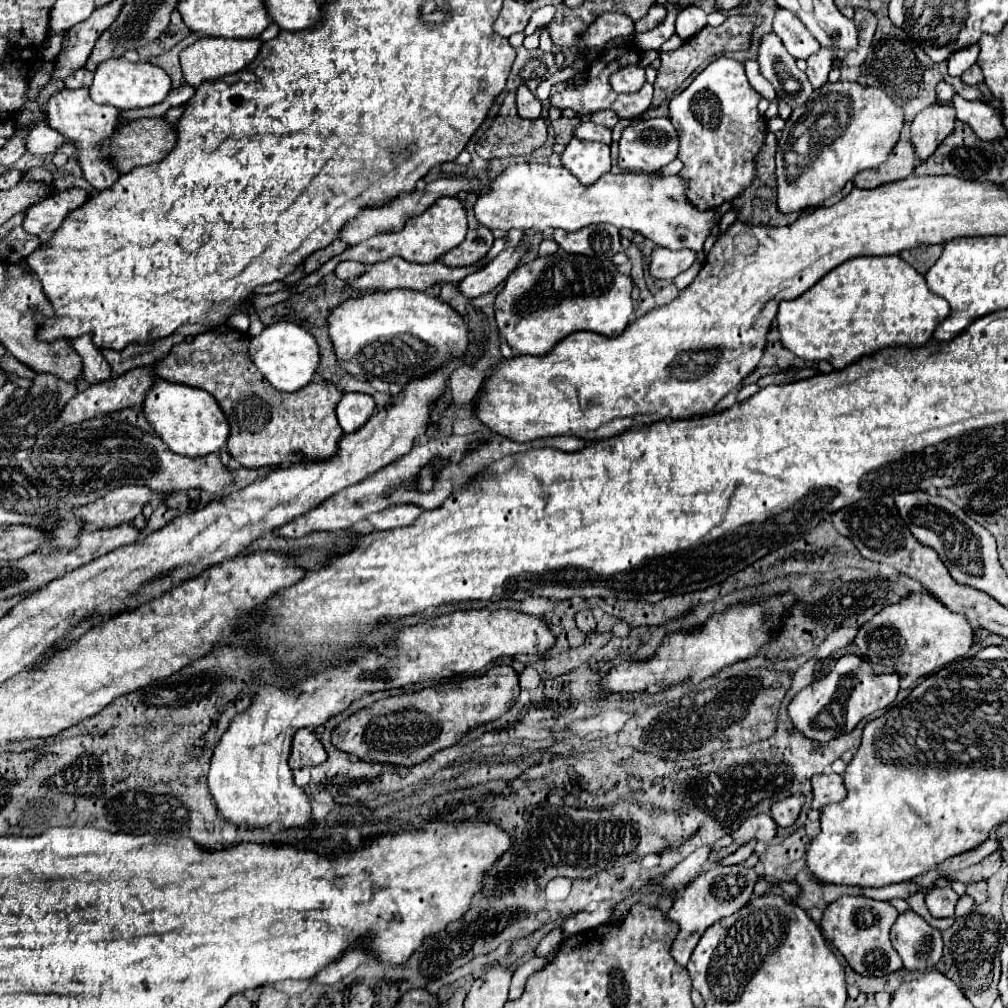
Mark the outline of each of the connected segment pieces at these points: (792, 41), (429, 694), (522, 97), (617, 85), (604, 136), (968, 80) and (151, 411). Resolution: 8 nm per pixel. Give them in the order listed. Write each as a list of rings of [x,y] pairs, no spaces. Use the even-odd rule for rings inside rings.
[[[785,8],[775,10],[773,32],[783,40],[785,48],[795,58],[809,58],[819,50],[819,42],[809,34],[805,24],[791,10]]]
[[[497,666],[485,676],[473,676],[465,682],[449,682],[415,694],[377,700],[337,724],[331,732],[331,742],[335,748],[367,762],[415,766],[431,754],[457,744],[469,730],[503,716],[515,704],[517,696],[519,682],[515,672],[509,666]]]
[[[519,86],[517,90],[517,112],[521,118],[539,118],[541,116],[541,102],[531,94],[527,86]]]
[[[625,66],[611,76],[611,86],[615,92],[635,94],[645,84],[645,68],[639,66]]]
[[[591,120],[581,122],[575,130],[573,136],[579,140],[591,140],[591,142],[603,142],[603,144],[611,144],[611,130],[599,124],[593,124]]]
[[[973,64],[973,66],[971,66],[967,72],[963,72],[961,80],[963,80],[965,84],[971,84],[971,86],[975,86],[975,84],[983,82],[983,74],[981,74],[981,68],[979,68],[979,64]]]
[[[159,378],[157,386],[145,394],[143,416],[155,428],[157,436],[169,446],[169,450],[177,454],[205,456],[217,452],[229,438],[229,424],[225,414],[211,394],[177,382],[165,382],[163,378]]]

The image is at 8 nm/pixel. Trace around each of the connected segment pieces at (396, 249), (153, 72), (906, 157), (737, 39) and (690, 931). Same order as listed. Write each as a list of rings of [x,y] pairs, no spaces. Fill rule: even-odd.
[[[456,197],[440,198],[422,214],[423,216],[419,216],[417,220],[415,218],[409,220],[405,224],[405,228],[399,230],[399,232],[375,234],[373,238],[369,238],[369,240],[365,240],[361,244],[349,246],[345,252],[333,256],[325,266],[321,266],[321,270],[317,270],[311,276],[303,278],[297,284],[297,292],[303,292],[307,286],[317,284],[317,280],[321,280],[325,274],[329,274],[331,270],[335,270],[337,264],[343,262],[343,260],[355,260],[355,262],[363,262],[363,264],[377,264],[377,262],[383,262],[383,260],[391,258],[391,256],[401,256],[407,262],[429,264],[429,262],[439,260],[439,256],[443,256],[445,252],[449,252],[451,248],[455,248],[455,246],[459,246],[463,242],[463,238],[465,238],[468,230],[468,220],[464,203]]]
[[[113,58],[97,66],[95,80],[89,86],[89,96],[97,104],[109,104],[119,110],[131,110],[131,108],[145,108],[163,102],[169,90],[171,90],[171,78],[163,68],[151,62],[129,62],[125,58],[117,58],[117,60]]]
[[[901,138],[885,164],[881,164],[873,170],[863,170],[861,174],[857,174],[855,186],[877,188],[885,182],[903,180],[913,174],[913,168],[915,168],[915,148],[909,138]]]
[[[729,16],[721,26],[713,28],[713,26],[705,26],[701,32],[697,32],[693,38],[689,38],[681,48],[673,50],[673,52],[661,52],[661,68],[657,72],[657,80],[655,80],[655,96],[653,96],[653,104],[651,108],[657,108],[663,100],[667,100],[689,76],[693,70],[697,70],[697,66],[701,66],[703,62],[707,62],[711,56],[719,56],[723,52],[737,52],[737,50],[749,50],[749,40],[751,40],[751,32],[753,28],[761,24],[759,16]]]
[[[717,864],[715,868],[699,874],[675,900],[673,900],[673,906],[669,910],[669,918],[673,922],[679,924],[679,934],[677,934],[677,940],[673,942],[673,948],[671,948],[671,954],[673,958],[681,964],[681,966],[687,966],[691,952],[693,948],[697,946],[699,938],[703,936],[703,932],[717,920],[725,918],[725,916],[731,916],[733,912],[737,912],[739,908],[743,908],[751,894],[753,894],[753,886],[757,884],[759,880],[759,874],[755,872],[755,868],[741,868],[741,864],[735,864],[735,866],[721,866]]]

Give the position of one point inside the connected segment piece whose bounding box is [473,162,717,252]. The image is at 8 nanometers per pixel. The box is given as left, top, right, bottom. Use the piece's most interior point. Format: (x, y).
(529, 196)

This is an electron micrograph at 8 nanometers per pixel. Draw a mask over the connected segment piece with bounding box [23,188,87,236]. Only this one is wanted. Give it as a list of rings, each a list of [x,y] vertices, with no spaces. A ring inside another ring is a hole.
[[[69,188],[65,192],[55,192],[49,198],[33,204],[25,212],[23,228],[35,236],[53,234],[71,210],[77,210],[87,200],[87,192],[81,188]]]

